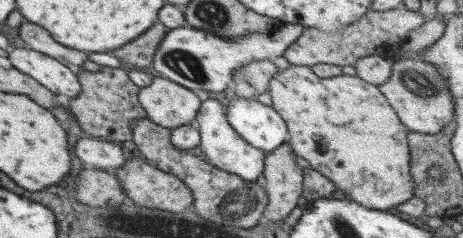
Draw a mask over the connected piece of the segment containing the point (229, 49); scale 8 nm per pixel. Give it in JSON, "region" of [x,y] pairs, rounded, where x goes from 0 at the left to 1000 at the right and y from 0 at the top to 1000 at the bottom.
{"region":[[[611,97],[585,139],[542,134],[503,164],[479,160],[417,109],[363,122],[335,218],[326,294],[333,311],[410,378],[438,374],[438,382],[477,391],[495,366],[510,290],[557,248],[590,252],[603,231],[613,231],[620,197],[659,122],[663,113],[639,97]]]}

